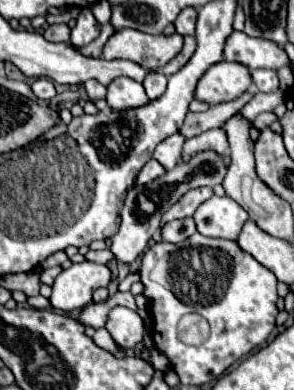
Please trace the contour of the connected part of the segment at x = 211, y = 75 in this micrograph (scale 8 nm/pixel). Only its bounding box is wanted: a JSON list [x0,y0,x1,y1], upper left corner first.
[195,63,253,105]

